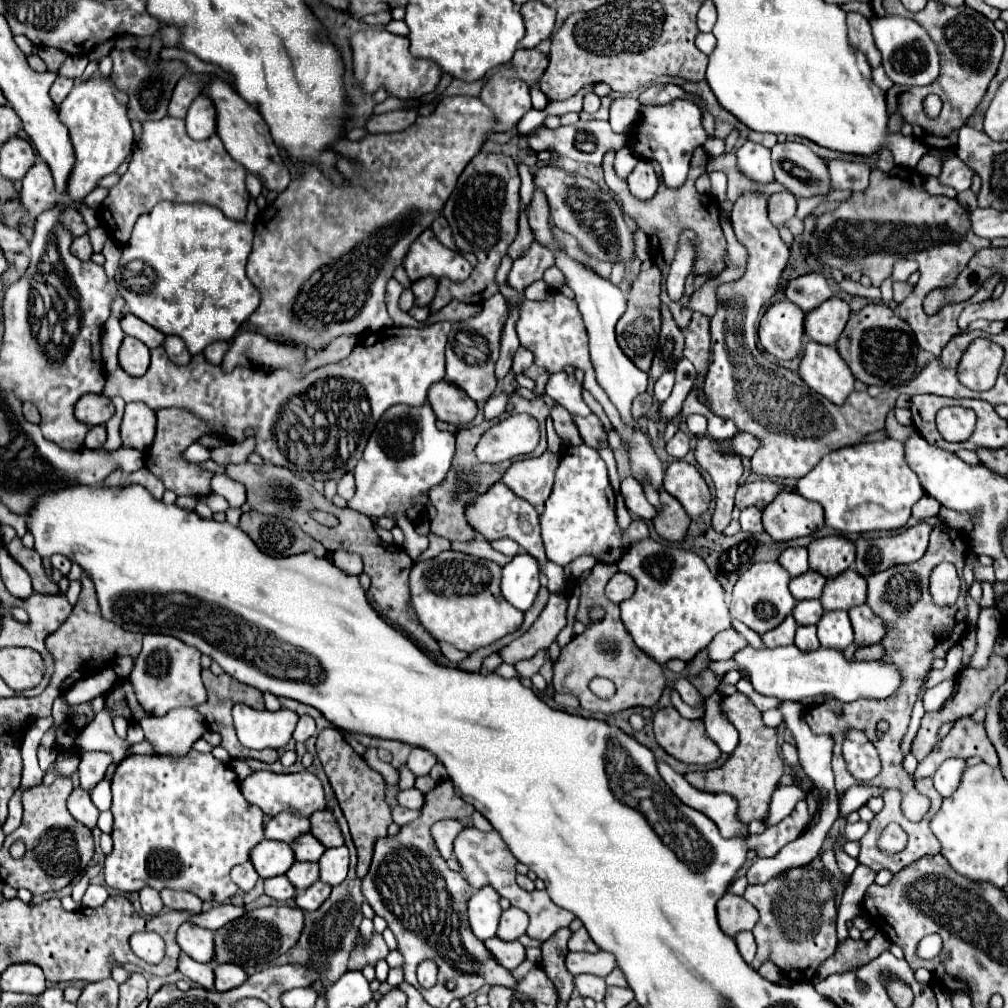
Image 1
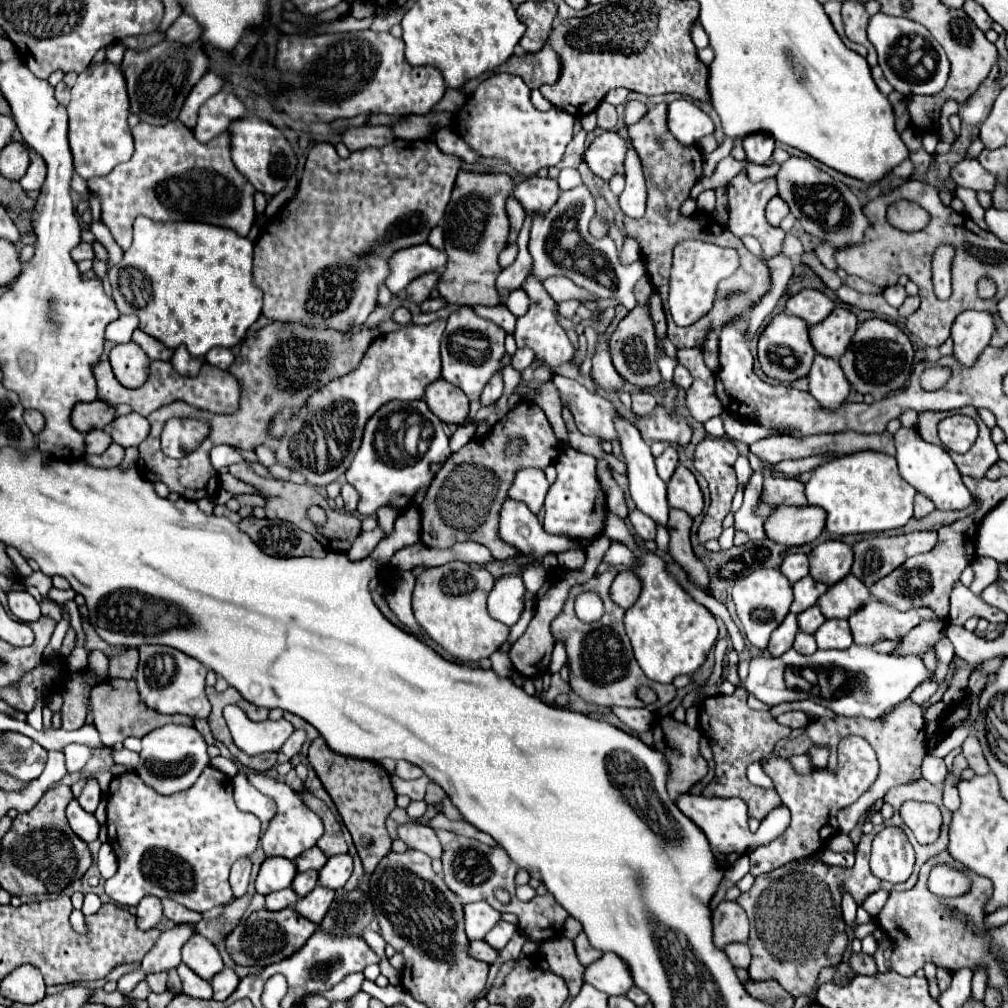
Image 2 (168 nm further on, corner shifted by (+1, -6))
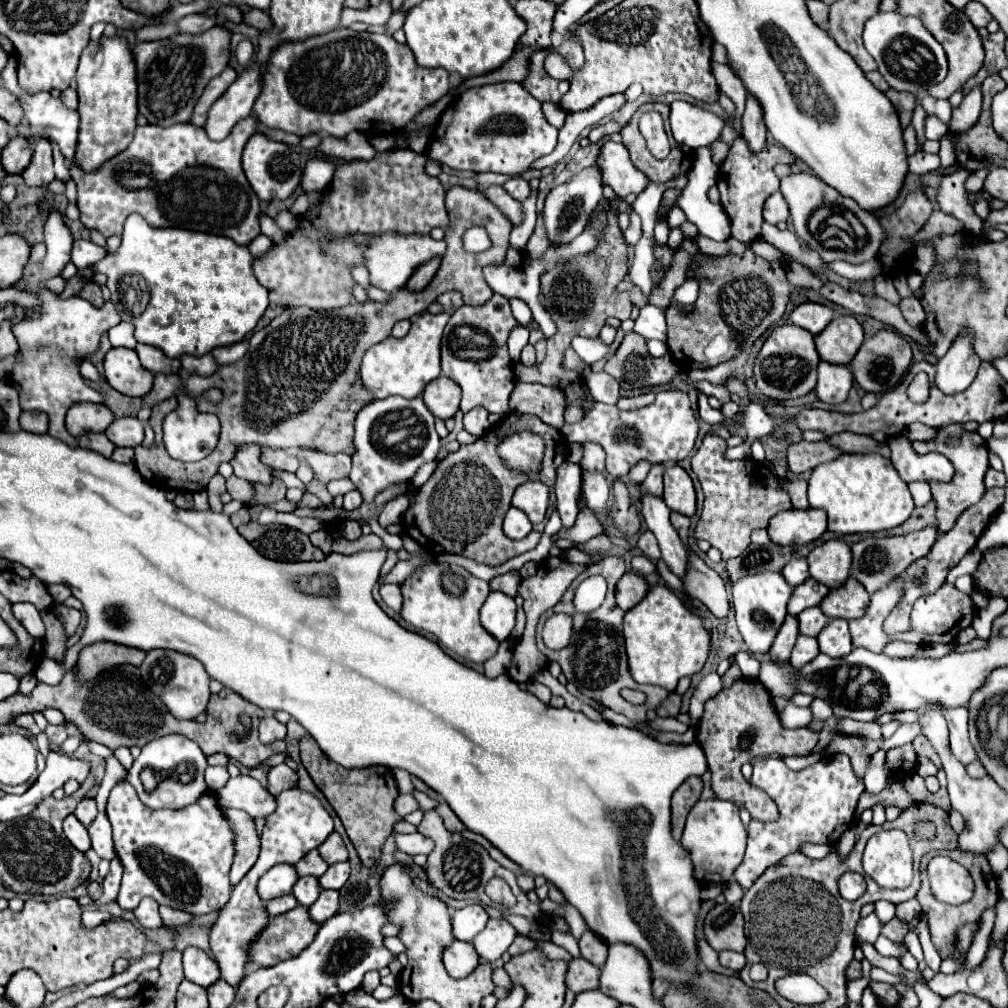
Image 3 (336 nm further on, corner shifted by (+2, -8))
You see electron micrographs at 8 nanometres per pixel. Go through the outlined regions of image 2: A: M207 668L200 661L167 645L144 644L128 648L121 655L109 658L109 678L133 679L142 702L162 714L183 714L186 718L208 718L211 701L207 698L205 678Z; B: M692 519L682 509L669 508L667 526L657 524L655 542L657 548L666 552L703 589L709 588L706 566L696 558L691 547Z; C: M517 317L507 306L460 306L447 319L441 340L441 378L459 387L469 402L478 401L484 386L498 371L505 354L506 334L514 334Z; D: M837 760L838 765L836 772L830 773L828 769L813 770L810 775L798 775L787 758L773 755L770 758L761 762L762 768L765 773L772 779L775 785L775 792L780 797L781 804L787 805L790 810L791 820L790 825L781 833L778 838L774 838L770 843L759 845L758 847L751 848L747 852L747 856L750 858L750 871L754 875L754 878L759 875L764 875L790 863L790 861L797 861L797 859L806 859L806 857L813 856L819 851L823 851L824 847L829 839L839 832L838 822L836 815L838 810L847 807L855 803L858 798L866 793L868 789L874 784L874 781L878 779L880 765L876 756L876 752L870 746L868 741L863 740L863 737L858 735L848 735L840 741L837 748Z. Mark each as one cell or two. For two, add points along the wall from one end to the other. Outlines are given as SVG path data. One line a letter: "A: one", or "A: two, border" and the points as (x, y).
A: two, border (137, 648), (138, 662), (134, 674), (135, 677)
B: two, border (667, 525), (669, 534), (667, 552)
C: two, border (468, 307), (476, 314), (495, 322), (506, 333)
D: one

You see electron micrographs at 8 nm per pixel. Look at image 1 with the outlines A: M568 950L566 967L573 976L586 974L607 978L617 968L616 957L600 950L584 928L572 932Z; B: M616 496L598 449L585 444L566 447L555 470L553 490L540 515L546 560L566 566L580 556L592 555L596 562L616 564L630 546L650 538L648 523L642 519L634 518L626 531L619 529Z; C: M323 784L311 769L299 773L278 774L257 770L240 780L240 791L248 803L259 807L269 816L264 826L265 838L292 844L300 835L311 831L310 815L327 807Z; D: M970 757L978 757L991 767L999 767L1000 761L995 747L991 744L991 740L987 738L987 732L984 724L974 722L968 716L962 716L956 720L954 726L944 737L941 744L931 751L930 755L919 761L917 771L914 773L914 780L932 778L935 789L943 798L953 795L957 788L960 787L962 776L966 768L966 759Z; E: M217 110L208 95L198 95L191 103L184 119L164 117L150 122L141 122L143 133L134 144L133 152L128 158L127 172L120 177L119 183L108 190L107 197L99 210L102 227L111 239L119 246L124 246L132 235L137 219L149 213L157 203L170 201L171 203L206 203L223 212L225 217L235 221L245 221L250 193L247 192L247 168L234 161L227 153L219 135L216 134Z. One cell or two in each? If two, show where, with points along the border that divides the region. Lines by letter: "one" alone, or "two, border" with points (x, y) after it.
A: two, border (599, 950), (594, 952), (569, 952)
B: one
C: two, border (309, 816), (301, 814), (296, 809), (286, 809), (270, 817)
D: two, border (965, 759), (961, 757), (947, 758), (936, 769), (932, 777)
E: two, border (184, 119), (186, 132), (195, 140), (202, 140), (211, 134), (215, 134)

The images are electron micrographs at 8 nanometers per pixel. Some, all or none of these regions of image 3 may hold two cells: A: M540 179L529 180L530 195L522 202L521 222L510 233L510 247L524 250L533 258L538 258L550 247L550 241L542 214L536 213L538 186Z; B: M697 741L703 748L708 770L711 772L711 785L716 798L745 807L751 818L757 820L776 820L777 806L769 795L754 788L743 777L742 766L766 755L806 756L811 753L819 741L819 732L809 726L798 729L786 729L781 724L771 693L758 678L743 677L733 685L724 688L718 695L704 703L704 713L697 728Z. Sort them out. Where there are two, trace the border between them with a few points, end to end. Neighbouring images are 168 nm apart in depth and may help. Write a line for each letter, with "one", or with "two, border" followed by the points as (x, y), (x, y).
A: two, border (538, 214), (535, 219), (535, 226), (528, 236), (524, 249)
B: one

